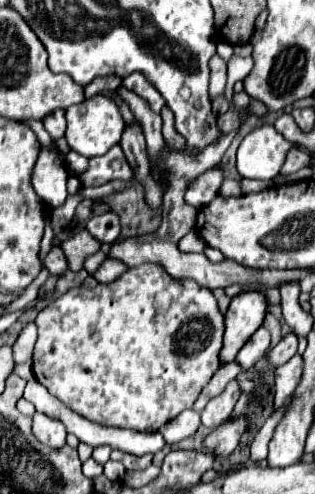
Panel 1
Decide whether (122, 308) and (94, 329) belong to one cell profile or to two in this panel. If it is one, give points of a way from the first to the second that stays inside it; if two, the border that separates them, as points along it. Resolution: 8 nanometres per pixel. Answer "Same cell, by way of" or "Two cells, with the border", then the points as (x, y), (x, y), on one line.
Same cell, by way of (117, 309), (103, 321)

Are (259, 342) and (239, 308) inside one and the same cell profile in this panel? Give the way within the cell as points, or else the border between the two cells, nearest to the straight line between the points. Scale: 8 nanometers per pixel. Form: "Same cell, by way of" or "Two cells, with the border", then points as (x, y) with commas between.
Two cells, with the border (234, 360), (238, 351), (244, 346), (244, 343), (263, 326)

